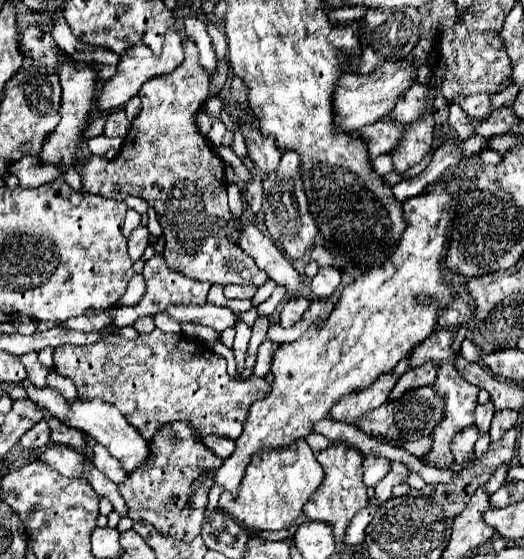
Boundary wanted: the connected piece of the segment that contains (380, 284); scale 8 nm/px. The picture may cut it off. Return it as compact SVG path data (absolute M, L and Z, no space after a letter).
M436 183L434 191L428 195L408 199L404 203L404 219L408 219L408 227L404 229L404 235L400 237L400 243L392 251L392 255L384 259L384 263L378 269L368 269L354 283L346 285L340 295L340 301L336 303L334 311L328 315L326 321L312 323L312 327L298 341L278 345L272 361L274 383L270 395L250 407L250 413L244 423L244 433L236 439L236 451L224 461L220 469L206 473L214 477L216 485L224 485L228 491L236 493L244 469L248 467L254 453L258 453L264 447L284 447L298 439L304 439L308 433L312 433L312 423L324 419L340 397L358 391L360 387L364 389L378 375L392 371L400 359L410 355L410 351L416 345L420 345L434 333L438 309L446 307L452 301L450 287L446 285L442 275L446 231L452 211L450 207L452 197L446 193L442 183Z

